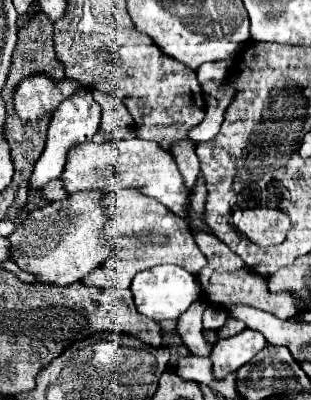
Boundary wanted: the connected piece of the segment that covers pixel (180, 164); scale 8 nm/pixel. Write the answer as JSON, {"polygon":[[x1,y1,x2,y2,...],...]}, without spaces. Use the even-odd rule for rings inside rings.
{"polygon":[[177,140,169,152,171,152,173,160,177,162,177,168,183,176,185,188,193,190,195,180,199,176,199,158,195,154,195,142,193,140]]}

